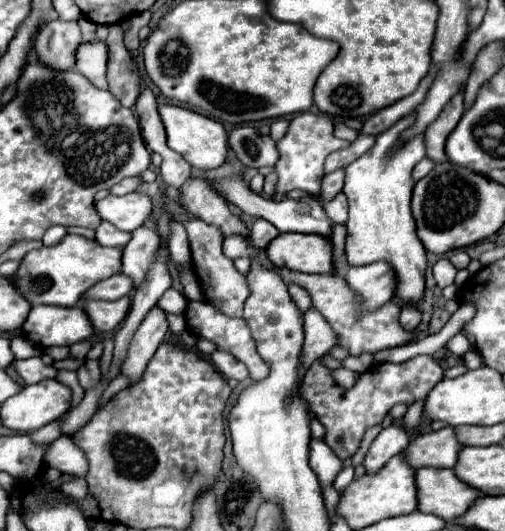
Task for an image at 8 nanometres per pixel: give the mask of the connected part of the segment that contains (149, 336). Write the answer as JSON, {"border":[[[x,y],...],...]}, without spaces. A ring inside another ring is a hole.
{"border":[[[155,304],[153,310],[149,310],[137,328],[133,342],[129,346],[129,354],[123,362],[123,374],[129,376],[131,384],[141,378],[141,374],[147,368],[149,358],[153,358],[157,346],[163,342],[165,334],[169,330],[167,314]]]}

